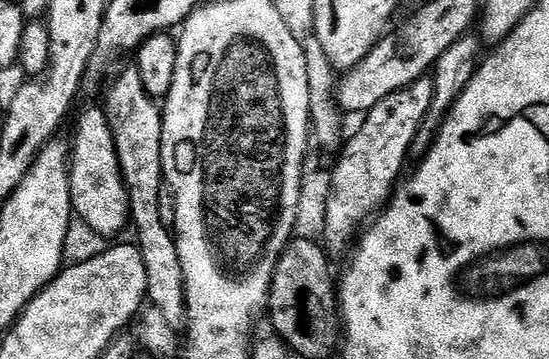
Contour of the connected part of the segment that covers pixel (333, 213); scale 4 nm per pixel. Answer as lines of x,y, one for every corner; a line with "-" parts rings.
423,75
411,85
388,95
388,99
380,99
380,103
376,103
376,107
372,107
369,113
365,114
363,121
366,122
343,147
342,154
334,165
334,173
329,174
332,191
328,195
324,241
331,250
344,248
353,237
358,224
362,220
365,222
390,200
403,176
406,152
414,149
414,140
422,130
433,98
434,78

